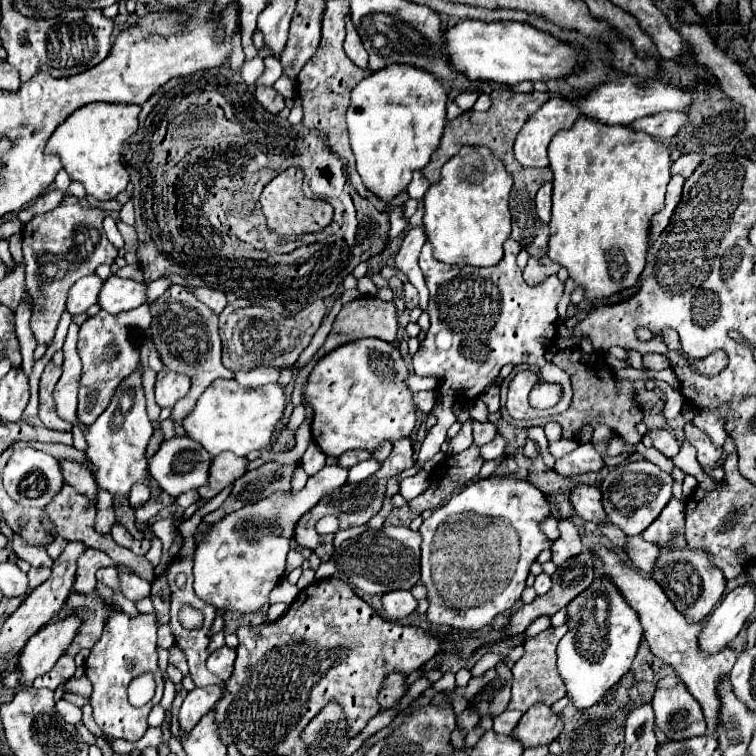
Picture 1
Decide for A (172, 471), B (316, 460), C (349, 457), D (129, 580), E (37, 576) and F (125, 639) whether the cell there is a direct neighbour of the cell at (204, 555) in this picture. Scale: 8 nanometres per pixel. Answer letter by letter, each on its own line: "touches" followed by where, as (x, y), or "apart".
A: apart
B: touches (318, 471)
C: touches (343, 466)
D: apart
E: apart
F: apart

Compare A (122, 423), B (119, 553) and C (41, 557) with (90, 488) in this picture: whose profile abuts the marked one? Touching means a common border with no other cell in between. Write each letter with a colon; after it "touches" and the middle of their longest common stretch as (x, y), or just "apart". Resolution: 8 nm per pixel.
A: touches (94, 478)
B: touches (79, 492)
C: apart

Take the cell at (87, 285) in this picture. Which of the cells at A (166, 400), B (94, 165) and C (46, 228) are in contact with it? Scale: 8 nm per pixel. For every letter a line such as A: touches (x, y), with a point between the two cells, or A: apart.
A: apart
B: apart
C: touches (72, 285)

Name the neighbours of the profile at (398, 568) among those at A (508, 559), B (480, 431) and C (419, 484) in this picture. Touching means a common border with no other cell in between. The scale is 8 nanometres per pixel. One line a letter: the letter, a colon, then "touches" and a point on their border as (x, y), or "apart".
A: touches (420, 555)
B: apart
C: apart

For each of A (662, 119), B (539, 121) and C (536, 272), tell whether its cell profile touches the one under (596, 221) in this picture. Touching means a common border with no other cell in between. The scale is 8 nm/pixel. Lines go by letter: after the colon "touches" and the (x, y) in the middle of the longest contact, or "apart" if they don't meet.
A: touches (645, 133)
B: touches (552, 139)
C: touches (552, 261)

